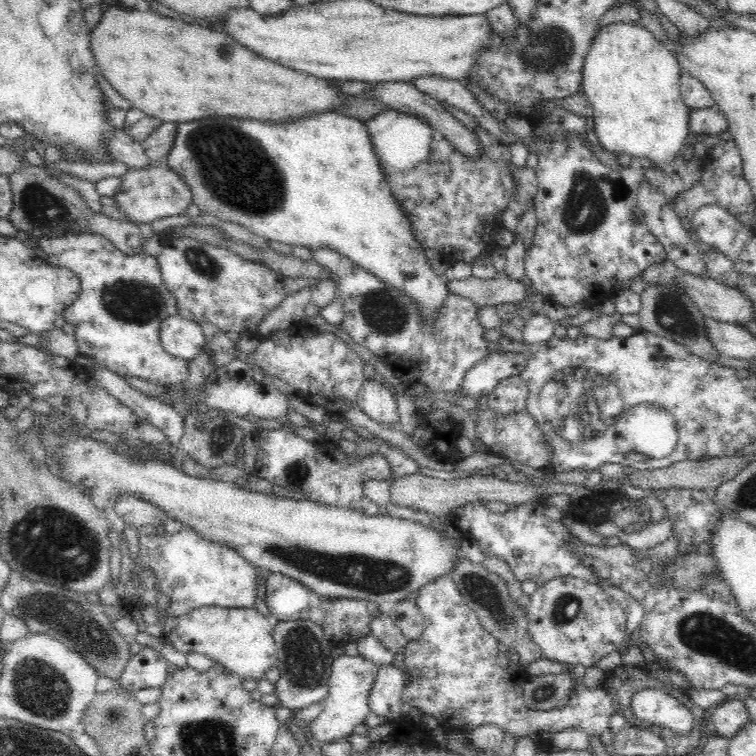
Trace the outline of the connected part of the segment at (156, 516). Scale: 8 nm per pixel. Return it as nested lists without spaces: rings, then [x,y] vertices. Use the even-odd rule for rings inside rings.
[[[124,492],[116,500],[114,506],[116,514],[134,528],[144,526],[144,524],[154,524],[164,526],[169,519],[168,513],[159,506],[142,500],[129,492]]]

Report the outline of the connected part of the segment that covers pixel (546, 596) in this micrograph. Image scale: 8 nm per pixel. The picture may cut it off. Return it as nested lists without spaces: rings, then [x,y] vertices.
[[[573,576],[556,577],[540,585],[530,595],[527,619],[527,632],[531,640],[543,652],[543,657],[550,659],[550,663],[551,660],[561,662],[565,667],[576,664],[582,664],[584,667],[596,666],[604,656],[619,651],[629,637],[627,616],[620,603],[596,583]]]

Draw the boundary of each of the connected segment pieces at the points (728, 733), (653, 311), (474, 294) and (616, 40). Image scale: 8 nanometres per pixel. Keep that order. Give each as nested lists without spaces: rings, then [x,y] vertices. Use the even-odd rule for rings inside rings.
[[[728,699],[722,706],[716,706],[712,712],[712,723],[717,734],[722,738],[731,739],[743,724],[750,721],[750,713],[744,702]]]
[[[671,280],[670,283],[648,284],[641,293],[641,308],[639,314],[639,330],[648,331],[658,336],[684,345],[692,355],[704,361],[720,363],[721,354],[713,347],[708,338],[704,324],[704,313],[696,306],[690,295],[684,293],[684,285]]]
[[[505,271],[496,277],[484,279],[470,275],[465,279],[447,280],[445,284],[449,294],[458,294],[468,298],[477,307],[497,304],[518,304],[528,294],[520,280],[510,278]]]
[[[617,22],[601,28],[591,42],[583,66],[582,90],[593,108],[594,131],[602,149],[625,154],[634,162],[647,159],[657,170],[670,168],[686,149],[691,109],[680,94],[680,75],[676,57],[641,22]]]

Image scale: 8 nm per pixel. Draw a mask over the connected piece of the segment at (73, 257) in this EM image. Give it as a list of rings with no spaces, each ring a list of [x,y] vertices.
[[[73,234],[60,237],[42,237],[39,240],[41,250],[49,258],[54,267],[62,267],[72,271],[79,280],[80,291],[77,300],[65,307],[65,322],[74,325],[74,335],[80,355],[91,355],[102,367],[115,373],[128,374],[136,378],[149,380],[154,384],[178,384],[188,378],[188,362],[170,356],[162,343],[158,332],[162,320],[168,316],[178,315],[176,298],[163,284],[157,257],[146,253],[126,255],[118,250],[108,239],[98,234]]]

